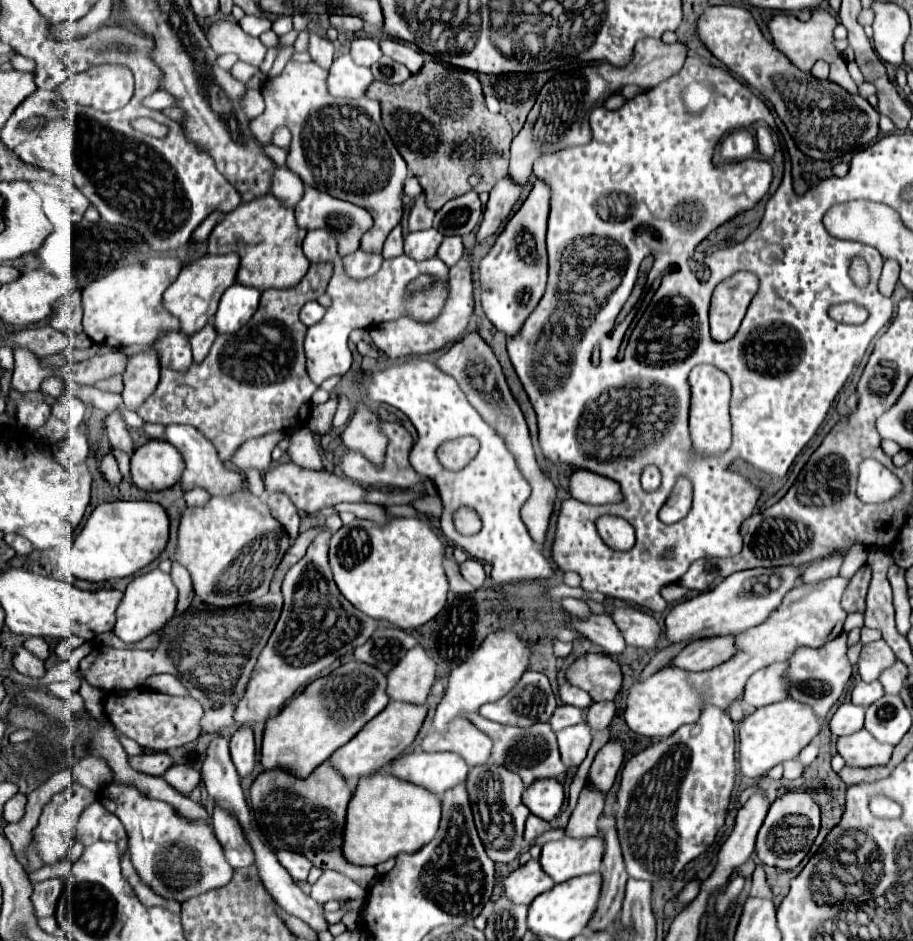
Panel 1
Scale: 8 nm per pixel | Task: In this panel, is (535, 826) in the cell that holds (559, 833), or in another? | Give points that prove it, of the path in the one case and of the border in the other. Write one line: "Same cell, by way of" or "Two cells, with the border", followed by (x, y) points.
Two cells, with the border (533, 844), (534, 839), (549, 831), (554, 826)

